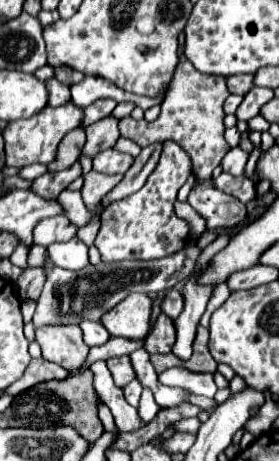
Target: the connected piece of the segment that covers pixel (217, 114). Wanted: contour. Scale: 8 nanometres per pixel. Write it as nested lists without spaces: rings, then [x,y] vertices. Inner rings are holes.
[[[178,65],[169,82],[167,96],[161,104],[161,114],[157,120],[133,120],[131,116],[125,116],[119,122],[119,130],[123,138],[129,138],[137,142],[139,146],[149,146],[153,142],[165,142],[175,140],[193,160],[193,172],[197,178],[211,178],[211,172],[221,164],[221,158],[229,150],[229,144],[223,138],[225,132],[225,112],[223,102],[227,100],[227,78],[201,74],[195,68],[178,68]]]

